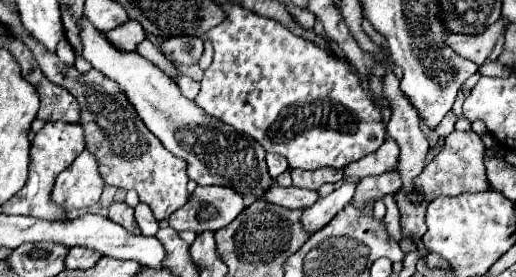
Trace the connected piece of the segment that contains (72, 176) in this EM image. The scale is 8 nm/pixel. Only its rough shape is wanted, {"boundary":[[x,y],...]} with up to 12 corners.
{"boundary":[[84,149],[56,177],[52,199],[66,211],[100,199],[104,179]]}

